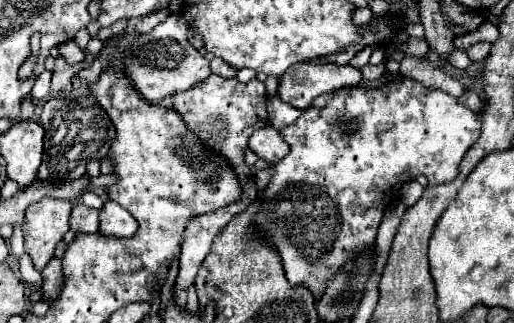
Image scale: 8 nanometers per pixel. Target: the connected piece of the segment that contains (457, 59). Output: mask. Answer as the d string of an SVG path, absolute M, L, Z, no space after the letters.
M456 49L454 51L454 55L450 55L450 65L454 65L454 67L458 67L458 69L468 69L470 67L470 57L466 55L466 51L464 49Z

